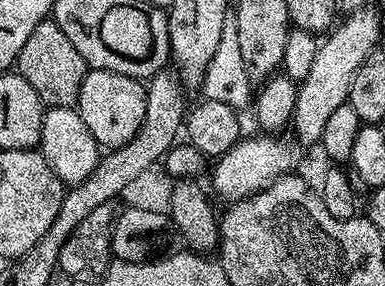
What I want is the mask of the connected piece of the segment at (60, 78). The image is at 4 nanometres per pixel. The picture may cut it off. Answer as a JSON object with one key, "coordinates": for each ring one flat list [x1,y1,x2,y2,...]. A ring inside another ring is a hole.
{"coordinates":[[48,18,41,21,37,30,33,30,33,34,29,34,25,46,21,46,17,71,20,76,25,78,25,82,29,82,29,86,33,86,33,90,37,90,37,98,41,98,41,102,47,108,74,108,79,103,81,82,87,77,89,65,85,58,81,58,77,46,73,46,73,42,69,42,69,38,65,38,61,26,57,26,54,19]]}

